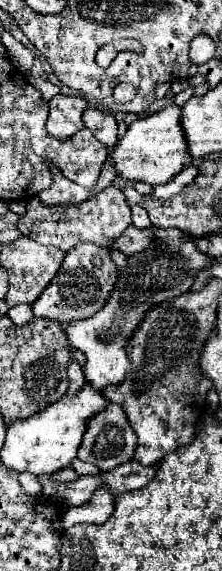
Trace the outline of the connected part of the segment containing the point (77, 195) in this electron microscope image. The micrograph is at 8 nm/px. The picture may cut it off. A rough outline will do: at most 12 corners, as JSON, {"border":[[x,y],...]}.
{"border":[[55,165],[51,188],[39,194],[41,202],[57,206],[83,202],[93,188],[63,178]]}

